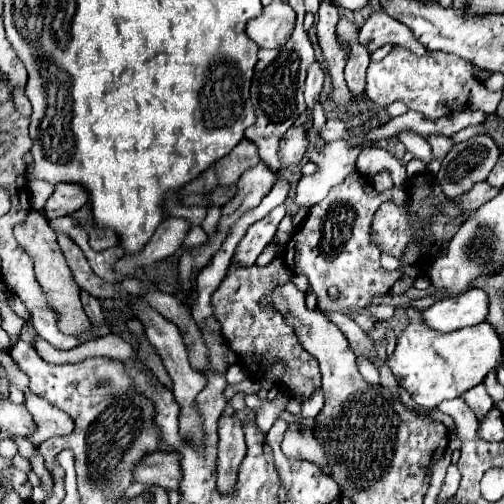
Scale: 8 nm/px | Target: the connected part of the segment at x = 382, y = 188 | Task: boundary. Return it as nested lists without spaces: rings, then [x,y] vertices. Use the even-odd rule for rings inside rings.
[[[382,170],[374,176],[374,188],[378,192],[386,192],[386,190],[392,190],[392,178],[390,178],[390,172]]]

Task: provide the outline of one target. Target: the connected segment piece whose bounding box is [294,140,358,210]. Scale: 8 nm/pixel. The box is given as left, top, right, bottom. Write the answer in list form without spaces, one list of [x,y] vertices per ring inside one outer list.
[[[326,142],[322,146],[310,148],[308,146],[308,158],[318,164],[318,172],[312,176],[302,176],[296,184],[296,196],[294,204],[296,210],[314,206],[326,194],[332,186],[344,182],[348,172],[356,170],[356,150],[348,152],[346,142]]]

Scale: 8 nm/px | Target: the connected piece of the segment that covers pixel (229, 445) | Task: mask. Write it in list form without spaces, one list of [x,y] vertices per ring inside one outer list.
[[[220,416],[218,420],[218,490],[232,492],[236,472],[246,456],[244,430],[234,416]]]

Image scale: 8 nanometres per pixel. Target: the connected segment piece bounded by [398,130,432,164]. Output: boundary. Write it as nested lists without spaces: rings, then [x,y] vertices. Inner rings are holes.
[[[404,130],[398,136],[400,136],[402,144],[406,146],[406,150],[414,154],[414,158],[422,160],[424,164],[430,164],[430,160],[432,160],[432,148],[430,148],[430,144],[422,136],[418,136],[418,134],[410,132],[410,130]]]

